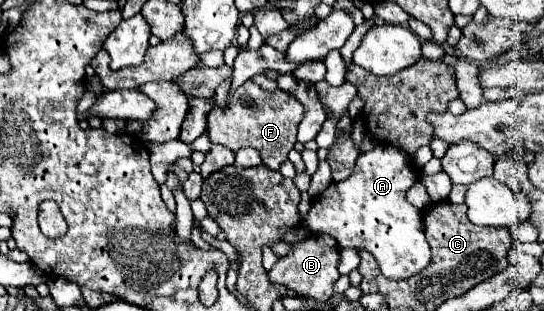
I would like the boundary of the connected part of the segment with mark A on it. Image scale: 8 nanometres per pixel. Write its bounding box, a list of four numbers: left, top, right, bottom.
[305,147,431,279]

